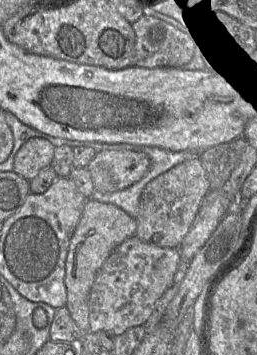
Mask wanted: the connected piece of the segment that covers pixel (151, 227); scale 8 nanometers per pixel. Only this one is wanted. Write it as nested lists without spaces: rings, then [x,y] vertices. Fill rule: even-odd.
[[[200,159],[187,160],[159,175],[145,186],[141,194],[135,236],[158,247],[178,248],[209,190],[207,173]]]

